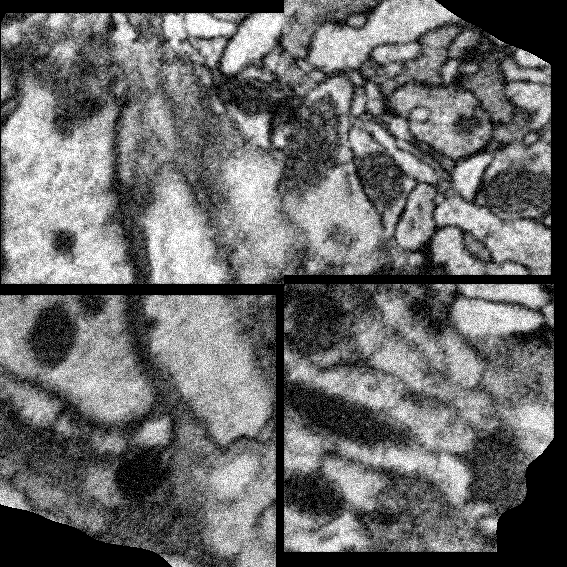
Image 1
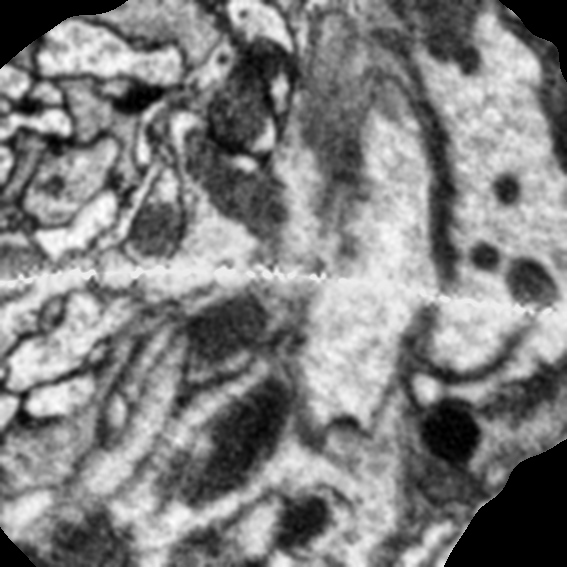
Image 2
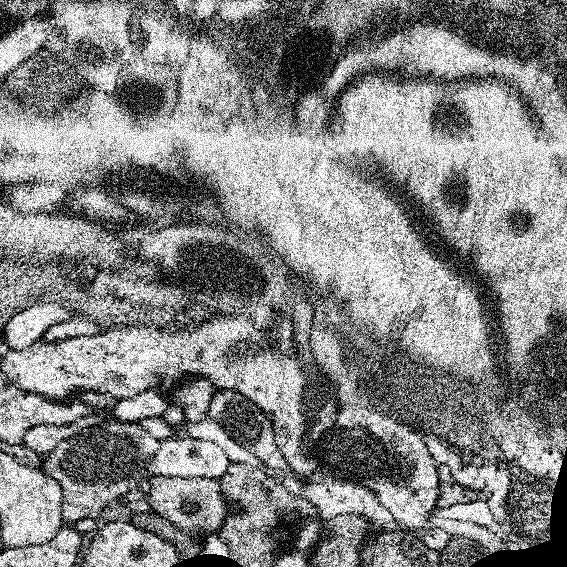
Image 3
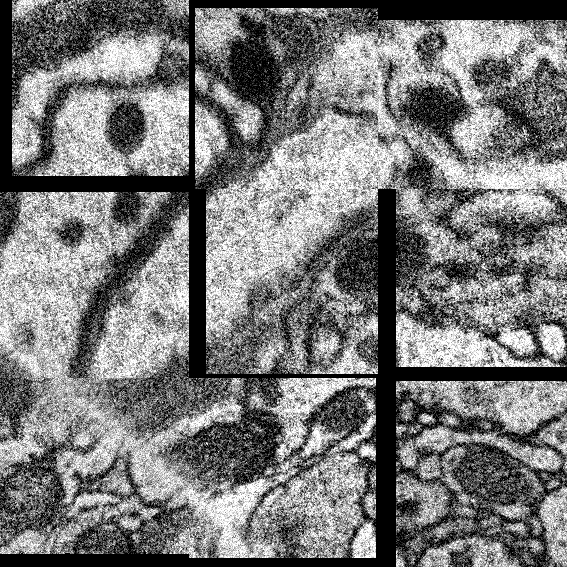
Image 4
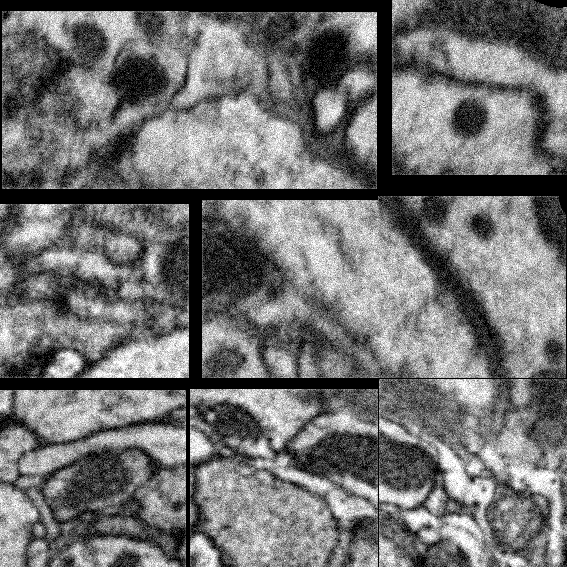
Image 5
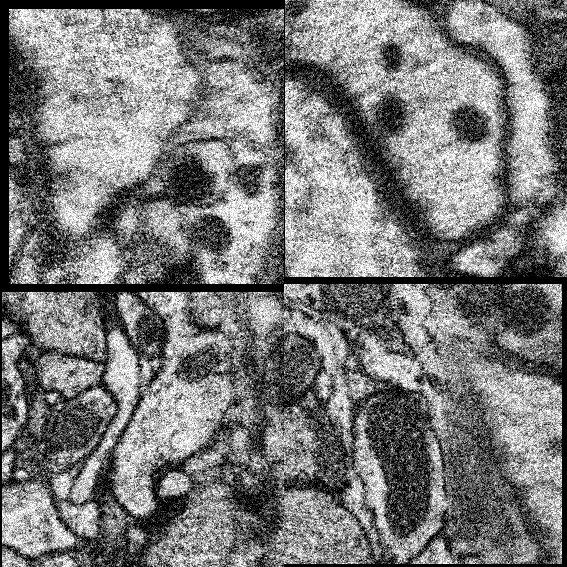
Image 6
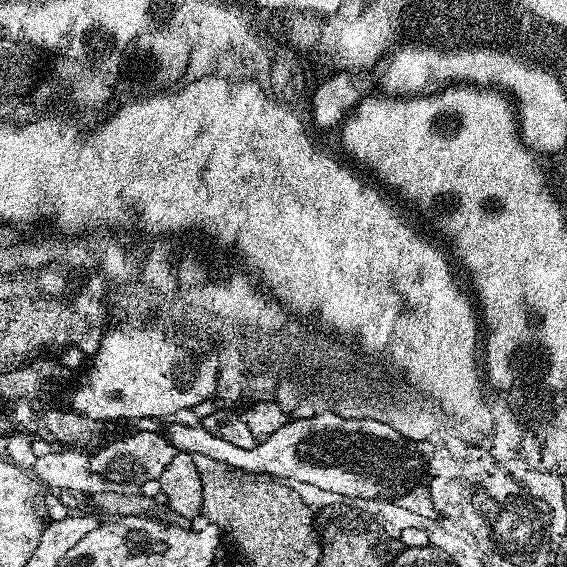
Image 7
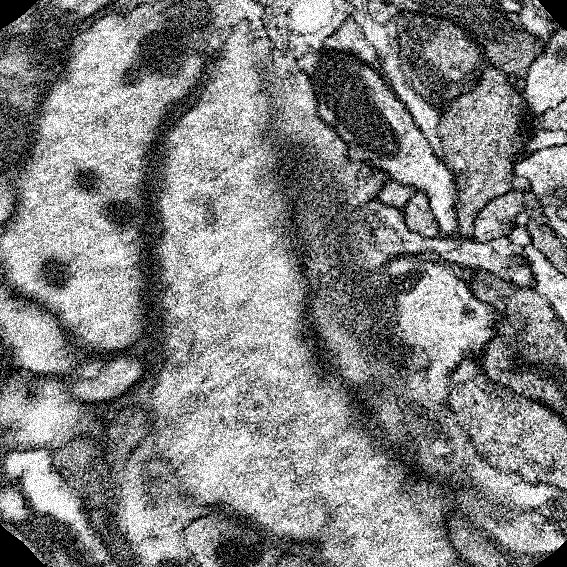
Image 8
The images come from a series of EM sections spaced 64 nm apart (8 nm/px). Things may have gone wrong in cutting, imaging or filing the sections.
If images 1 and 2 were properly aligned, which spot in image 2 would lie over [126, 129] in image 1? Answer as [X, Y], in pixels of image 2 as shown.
[403, 70]

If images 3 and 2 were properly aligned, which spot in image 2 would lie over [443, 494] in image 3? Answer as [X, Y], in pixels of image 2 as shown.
[280, 7]

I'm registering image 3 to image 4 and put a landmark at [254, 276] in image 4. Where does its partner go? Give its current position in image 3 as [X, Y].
[338, 284]

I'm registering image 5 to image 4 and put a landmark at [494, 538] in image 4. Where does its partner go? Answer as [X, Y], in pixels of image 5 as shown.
[83, 543]

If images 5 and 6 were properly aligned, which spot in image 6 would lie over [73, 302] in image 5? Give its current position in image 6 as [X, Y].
[248, 492]

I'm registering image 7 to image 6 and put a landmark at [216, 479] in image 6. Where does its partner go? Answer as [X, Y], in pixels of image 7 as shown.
[80, 318]

